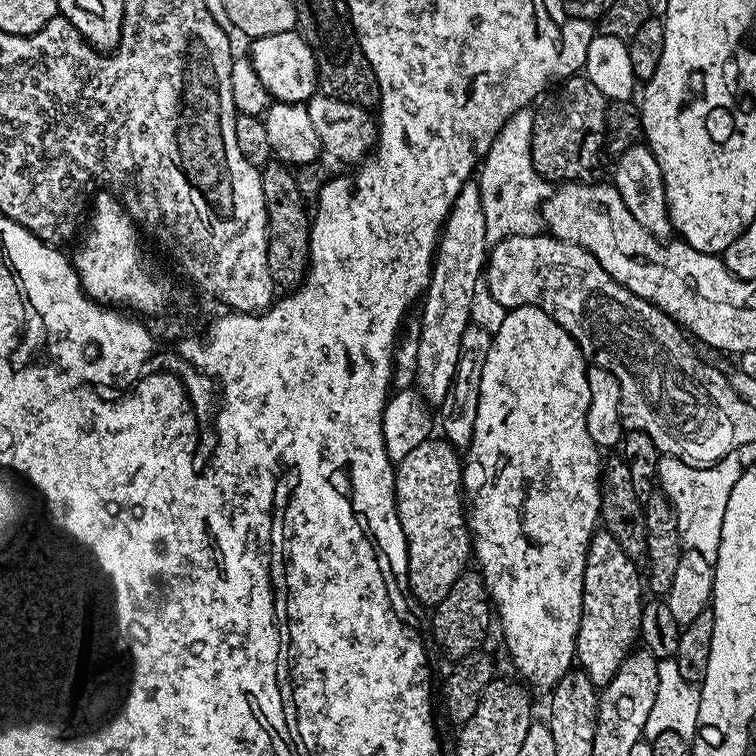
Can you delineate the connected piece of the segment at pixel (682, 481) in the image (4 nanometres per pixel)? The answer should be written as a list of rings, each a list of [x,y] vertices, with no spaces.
[[[733,454],[722,458],[717,464],[709,464],[707,468],[695,468],[686,462],[682,462],[673,456],[661,455],[658,462],[658,484],[668,501],[672,503],[672,509],[676,511],[678,518],[678,530],[680,531],[680,543],[687,551],[702,554],[702,558],[715,561],[718,554],[718,546],[722,538],[722,518],[726,518],[726,502],[730,502],[730,490],[738,482],[742,471],[741,457]]]

